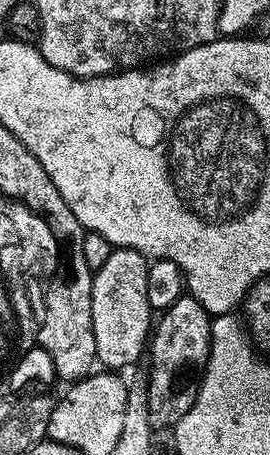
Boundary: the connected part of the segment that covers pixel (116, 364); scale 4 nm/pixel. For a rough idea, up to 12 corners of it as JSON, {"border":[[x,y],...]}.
{"border":[[111,249],[94,271],[92,332],[114,372],[148,350],[145,254]]}

